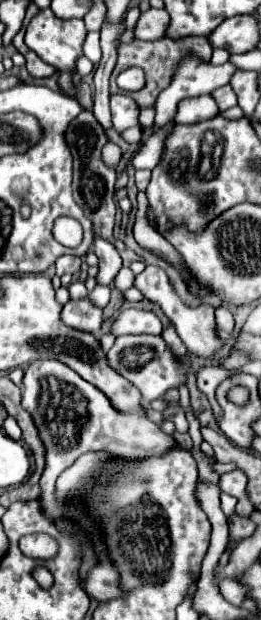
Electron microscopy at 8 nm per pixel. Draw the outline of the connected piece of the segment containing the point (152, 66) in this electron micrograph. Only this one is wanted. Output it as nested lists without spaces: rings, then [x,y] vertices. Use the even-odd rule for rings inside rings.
[[[179,37],[179,39],[161,39],[161,41],[155,41],[155,43],[147,43],[147,41],[139,41],[139,39],[135,39],[133,43],[129,43],[129,45],[121,45],[119,47],[119,57],[117,57],[117,65],[115,65],[115,69],[113,69],[113,73],[111,73],[111,93],[121,93],[119,91],[119,87],[115,85],[115,77],[123,71],[123,69],[127,69],[127,67],[141,67],[143,71],[145,71],[145,87],[141,89],[141,91],[137,91],[137,93],[129,93],[129,97],[131,99],[135,99],[137,101],[137,105],[141,107],[141,109],[145,109],[145,107],[155,107],[155,101],[157,101],[157,97],[159,97],[159,93],[169,85],[169,77],[171,77],[171,73],[173,73],[173,65],[177,63],[177,57],[183,57],[185,53],[195,53],[195,55],[199,55],[203,61],[210,61],[212,56],[212,47],[207,43],[207,39],[205,37]]]

